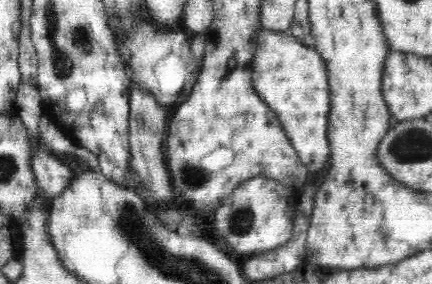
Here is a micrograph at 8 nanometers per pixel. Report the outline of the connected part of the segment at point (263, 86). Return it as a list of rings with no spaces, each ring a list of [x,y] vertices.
[[[257,32],[257,52],[251,60],[251,77],[259,96],[279,117],[309,178],[324,168],[329,158],[327,124],[331,110],[329,75],[325,59],[315,47],[308,47],[288,32]]]

